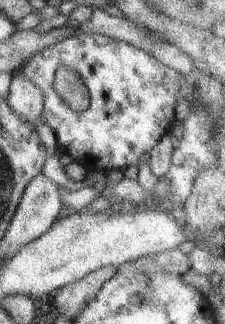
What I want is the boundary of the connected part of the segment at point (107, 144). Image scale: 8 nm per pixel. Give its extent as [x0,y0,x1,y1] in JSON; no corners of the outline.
[20,34,182,171]

